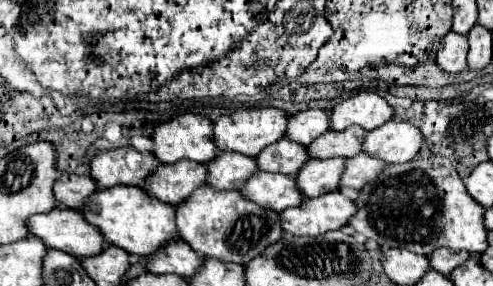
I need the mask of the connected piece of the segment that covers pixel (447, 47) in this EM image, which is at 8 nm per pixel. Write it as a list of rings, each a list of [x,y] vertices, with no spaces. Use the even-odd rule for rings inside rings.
[[[449,31],[437,49],[437,65],[447,73],[467,69],[467,35]]]

